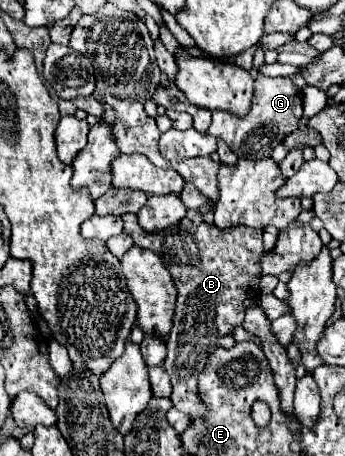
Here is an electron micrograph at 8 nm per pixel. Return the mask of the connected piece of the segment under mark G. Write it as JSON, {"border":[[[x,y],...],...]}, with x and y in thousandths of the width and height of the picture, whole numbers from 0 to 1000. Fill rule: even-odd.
{"border":[[[751,158],[739,171],[739,197],[722,250],[675,254],[670,246],[652,241],[617,241],[617,272],[606,276],[600,294],[652,307],[652,316],[693,346],[751,351],[786,342],[791,325],[814,316],[832,294],[861,285],[861,268],[872,254],[878,254],[878,215],[855,180],[843,171],[786,171]]]}

